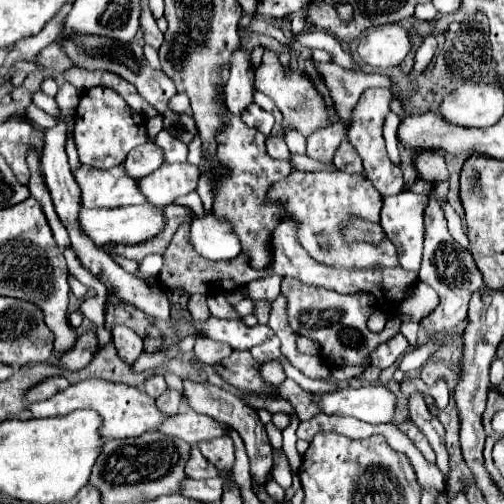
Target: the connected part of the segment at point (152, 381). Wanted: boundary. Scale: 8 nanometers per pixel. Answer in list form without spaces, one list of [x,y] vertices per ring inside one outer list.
[[[153,375],[153,377],[149,377],[149,379],[145,381],[143,389],[145,389],[145,393],[149,393],[151,397],[157,399],[161,393],[167,391],[167,383],[165,383],[165,379],[163,379],[161,375]]]

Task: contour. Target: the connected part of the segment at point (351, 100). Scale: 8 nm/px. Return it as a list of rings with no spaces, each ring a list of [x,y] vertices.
[[[315,63],[315,65],[325,87],[329,89],[333,109],[347,129],[353,121],[351,113],[359,101],[359,95],[367,87],[391,87],[391,79],[385,73],[353,73],[335,63]]]

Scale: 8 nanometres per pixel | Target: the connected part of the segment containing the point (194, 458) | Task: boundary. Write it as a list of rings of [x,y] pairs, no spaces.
[[[193,447],[189,461],[185,465],[185,475],[191,479],[209,479],[209,477],[217,477],[217,469],[213,469],[213,465],[209,465],[209,461],[205,461],[201,451],[197,447]]]

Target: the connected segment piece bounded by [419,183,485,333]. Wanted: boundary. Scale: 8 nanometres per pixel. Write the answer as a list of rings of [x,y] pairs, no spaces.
[[[449,183],[435,185],[435,195],[429,197],[424,213],[425,237],[419,280],[431,285],[439,295],[437,309],[421,321],[427,333],[445,333],[457,327],[459,323],[463,323],[467,317],[467,305],[469,305],[471,295],[485,287],[471,251],[461,249],[459,243],[447,231],[447,219],[443,215],[441,205],[442,200],[447,199],[447,189],[449,189]]]

